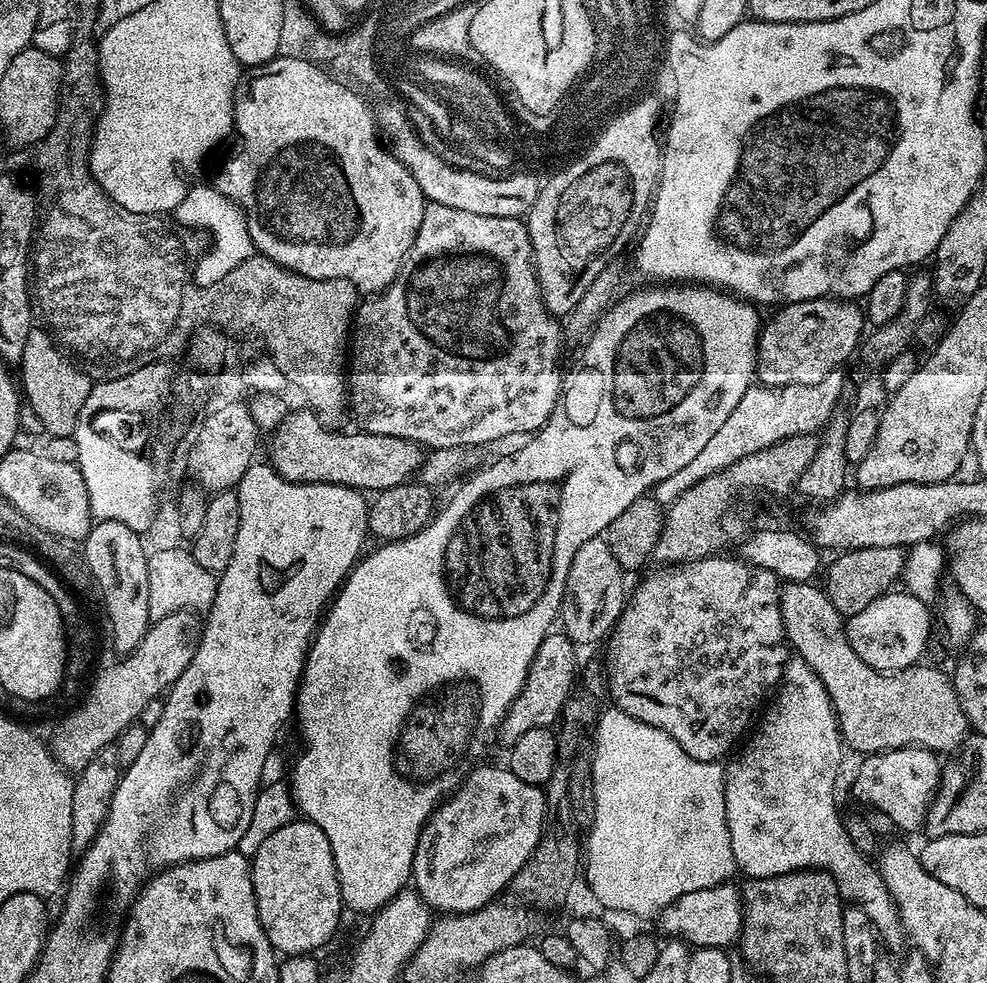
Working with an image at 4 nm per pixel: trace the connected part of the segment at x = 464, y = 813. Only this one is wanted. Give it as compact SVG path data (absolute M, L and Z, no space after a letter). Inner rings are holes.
M485 766L473 767L468 773L463 784L456 789L451 798L445 799L440 807L432 813L432 819L422 830L420 841L416 847L414 856L414 866L412 867L411 883L414 885L414 891L420 895L429 908L440 914L455 914L457 912L473 912L482 906L493 903L497 899L496 896L503 888L507 889L513 878L518 874L518 870L522 866L526 866L526 862L535 854L536 848L540 845L540 841L544 839L544 825L548 818L548 797L545 789L538 784L530 782L522 782L522 778L518 778L507 767L500 768L484 768Z

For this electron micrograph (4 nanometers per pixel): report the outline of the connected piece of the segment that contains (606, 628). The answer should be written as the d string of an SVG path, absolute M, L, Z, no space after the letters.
M603 535L596 536L590 542L584 542L574 562L570 564L570 574L566 580L564 604L560 607L559 619L564 620L562 632L576 646L596 644L605 639L615 628L620 616L624 613L626 588L624 592L626 569L620 565L618 558L610 550Z

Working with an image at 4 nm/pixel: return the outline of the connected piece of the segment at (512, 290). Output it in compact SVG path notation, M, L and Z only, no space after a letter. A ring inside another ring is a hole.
M429 203L424 210L422 226L418 226L414 242L394 278L394 282L384 289L382 294L372 294L367 297L368 300L359 305L354 313L354 331L350 336L350 375L347 377L348 382L348 399L350 401L350 412L357 420L359 431L369 432L370 434L382 434L383 436L393 436L394 438L406 438L416 444L423 446L425 449L433 450L436 448L471 448L473 446L487 446L495 440L504 440L507 436L516 436L519 432L523 434L535 434L554 414L557 404L560 403L562 395L562 376L560 380L560 347L564 344L565 333L562 331L562 324L557 317L548 311L544 304L544 299L540 293L540 283L536 277L536 265L532 259L532 243L528 237L528 225L520 218L490 218L486 214L469 214L467 210L454 210L454 206L442 206L441 204Z

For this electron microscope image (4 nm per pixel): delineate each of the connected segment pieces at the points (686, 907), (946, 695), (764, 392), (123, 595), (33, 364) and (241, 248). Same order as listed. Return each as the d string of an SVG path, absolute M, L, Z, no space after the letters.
M725 882L706 890L694 890L690 894L682 894L682 898L678 898L675 904L667 904L658 913L661 930L668 932L664 934L669 937L679 938L696 948L731 949L731 944L733 943L733 947L741 939L744 931L744 901L741 889L735 888L734 885L735 883Z
M789 582L781 587L784 635L795 655L804 659L825 684L839 721L843 743L849 749L852 747L854 751L860 752L859 754L879 754L895 748L928 748L937 754L955 753L965 743L963 740L970 733L970 725L952 685L951 675L940 668L931 668L925 662L917 662L911 668L903 668L901 672L879 672L866 666L866 662L858 658L854 646L848 641L845 617L841 616L823 587L812 587L814 586L811 583Z
M843 367L830 370L830 374L822 378L822 382L814 382L810 386L786 386L785 388L753 386L748 388L746 394L742 394L742 402L734 406L730 418L722 422L722 426L714 433L714 438L706 442L706 447L687 466L682 466L682 470L670 474L670 478L656 484L654 489L656 501L662 506L670 505L687 488L694 486L702 478L719 472L720 469L742 458L758 454L760 450L766 450L791 436L819 433L837 409L836 402L844 392L844 371Z
M106 519L93 523L91 530L82 542L82 547L84 547L82 560L89 571L93 583L95 584L96 582L102 594L102 600L114 636L112 642L120 656L131 655L152 624L149 618L149 555L148 550L144 548L142 540L141 533L131 530L130 526L124 522Z
M33 326L26 338L18 371L23 399L27 407L28 404L32 407L37 422L52 436L71 437L78 426L78 414L82 414L82 406L86 406L86 398L94 383L93 377L79 363L69 359L51 331L40 326Z
M211 183L196 184L191 188L192 185L181 195L180 204L174 213L174 220L181 229L201 228L202 231L212 235L212 245L201 254L200 261L194 264L195 283L203 286L226 278L226 274L230 274L234 266L246 262L246 258L254 255L254 249L247 218L244 216L243 208L236 201L222 194Z

